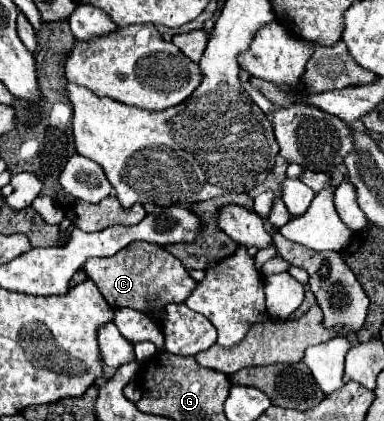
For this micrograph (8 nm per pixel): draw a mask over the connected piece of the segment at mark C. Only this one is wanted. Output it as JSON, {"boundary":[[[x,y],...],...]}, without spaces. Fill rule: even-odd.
{"boundary":[[[132,242],[110,258],[90,258],[84,264],[84,272],[94,280],[112,308],[128,306],[140,312],[154,312],[170,302],[184,302],[198,286],[176,256],[150,242]]]}

